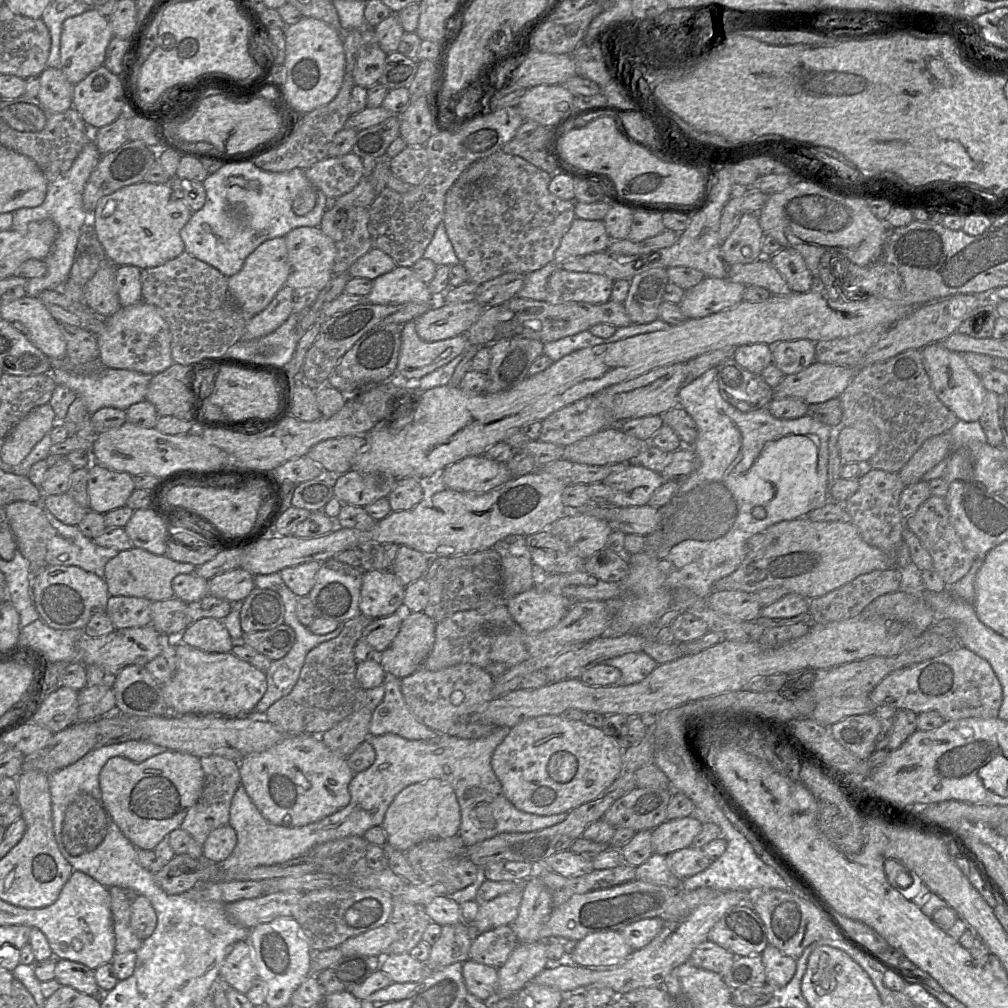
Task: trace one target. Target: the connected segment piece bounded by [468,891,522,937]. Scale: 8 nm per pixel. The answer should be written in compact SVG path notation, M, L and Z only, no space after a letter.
M513 891L479 904L475 919L469 928L474 937L499 926L511 926L519 914L522 892Z

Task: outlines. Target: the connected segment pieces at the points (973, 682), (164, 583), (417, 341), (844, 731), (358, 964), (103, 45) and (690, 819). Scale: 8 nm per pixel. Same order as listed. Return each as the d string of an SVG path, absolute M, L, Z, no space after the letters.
M963 646L927 661L896 670L885 677L870 693L876 708L893 706L916 714L938 712L945 721L964 718L998 717L1002 704L1002 686L991 665Z
M133 547L119 551L105 565L104 580L110 596L134 596L147 598L150 601L160 601L172 598L172 580L178 574L188 574L195 571L191 563L178 562L166 555L156 555L142 548Z
M415 320L402 325L401 344L395 379L410 384L446 365L468 346L466 334L445 340L427 342L416 331Z
M874 713L852 715L833 724L830 732L851 753L867 760L875 751L880 722Z
M343 956L328 969L315 974L325 995L335 992L351 992L373 972L380 969L381 956Z
M89 7L80 15L63 22L60 46L60 68L73 84L77 84L92 71L104 65L107 47L114 37L108 17Z
M691 815L664 821L651 831L653 853L668 856L691 846L701 827L702 823Z

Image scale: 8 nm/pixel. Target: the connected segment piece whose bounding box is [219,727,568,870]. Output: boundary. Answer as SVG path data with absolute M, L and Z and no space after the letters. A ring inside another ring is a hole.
M497 727L491 734L478 739L440 735L428 741L408 740L393 733L370 736L369 742L376 753L375 762L368 769L354 774L348 786L351 796L349 804L317 822L301 827L283 827L268 822L240 784L231 802L228 823L236 832L237 844L231 855L219 864L225 870L274 865L307 855L313 847L328 841L363 836L369 828L382 825L389 805L399 792L409 785L429 779L444 781L454 789L461 813L458 834L468 847L499 833L531 832L560 823L568 813L540 816L523 812L503 794L491 762L495 749L509 732L510 727ZM471 787L479 788L480 794L467 797L467 790ZM483 802L492 804L493 828L485 827L474 814L474 808Z

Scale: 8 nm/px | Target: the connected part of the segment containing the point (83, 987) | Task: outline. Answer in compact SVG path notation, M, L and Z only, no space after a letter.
M57 959L55 980L61 986L69 986L89 996L95 996L100 988L96 983L94 971L84 964L65 959Z

